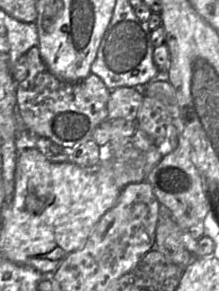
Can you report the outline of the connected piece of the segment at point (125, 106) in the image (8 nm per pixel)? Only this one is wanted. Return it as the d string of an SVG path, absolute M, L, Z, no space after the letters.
M119 87L111 90L107 103L108 115L106 120L124 118L136 121L143 99L144 95L134 87Z

